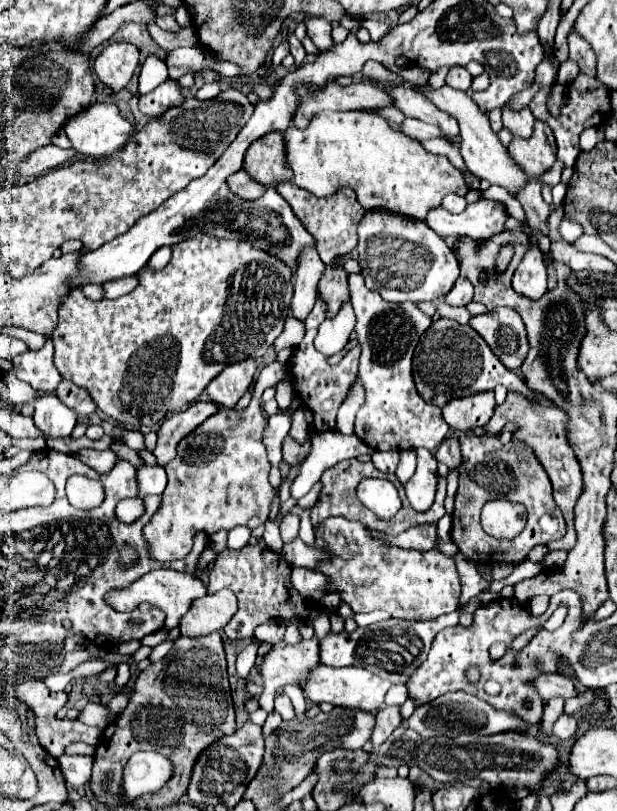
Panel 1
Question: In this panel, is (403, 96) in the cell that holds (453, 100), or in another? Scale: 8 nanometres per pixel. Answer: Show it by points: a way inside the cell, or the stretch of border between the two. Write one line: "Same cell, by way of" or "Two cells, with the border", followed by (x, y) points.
Two cells, with the border (410, 85), (417, 92), (423, 92), (438, 109), (444, 110), (458, 120), (460, 125), (459, 138)

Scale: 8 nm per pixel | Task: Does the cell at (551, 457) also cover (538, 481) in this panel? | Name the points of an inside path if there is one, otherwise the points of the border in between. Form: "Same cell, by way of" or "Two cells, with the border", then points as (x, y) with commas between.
Two cells, with the border (526, 446), (532, 449), (538, 461), (542, 464), (544, 471), (546, 471), (551, 479), (553, 500), (556, 503)

